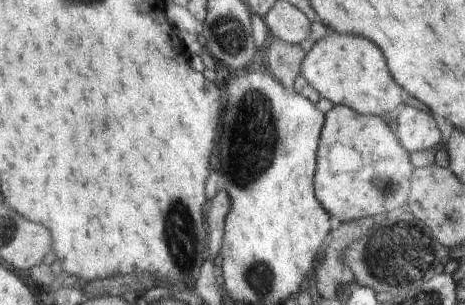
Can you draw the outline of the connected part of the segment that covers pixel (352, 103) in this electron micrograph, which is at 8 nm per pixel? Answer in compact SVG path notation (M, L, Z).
M329 31L329 35L323 41L314 43L312 49L305 54L300 70L300 75L309 83L312 91L317 91L321 97L329 99L335 106L347 106L361 114L383 116L385 113L391 114L401 103L401 87L389 75L383 53L373 41L363 39L363 37L339 35L335 31Z

